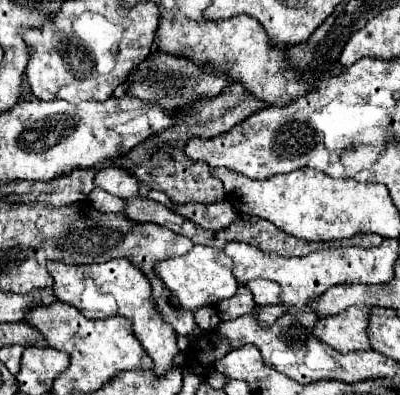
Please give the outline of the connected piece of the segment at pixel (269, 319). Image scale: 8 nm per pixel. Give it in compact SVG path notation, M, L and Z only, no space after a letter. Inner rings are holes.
M263 306L263 308L257 308L257 314L259 314L259 320L261 324L273 324L281 314L283 314L283 308L281 306Z

